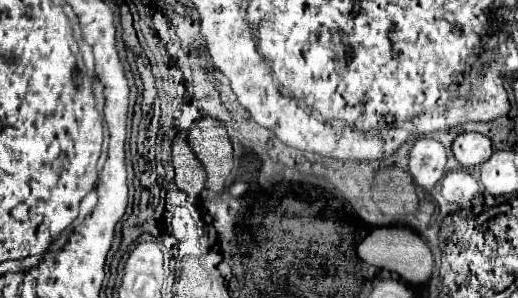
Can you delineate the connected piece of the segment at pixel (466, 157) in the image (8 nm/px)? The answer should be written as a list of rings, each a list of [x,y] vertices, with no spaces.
[[[461,133],[455,137],[453,145],[453,155],[463,167],[473,167],[485,163],[489,155],[493,153],[491,139],[481,135],[481,133]]]

